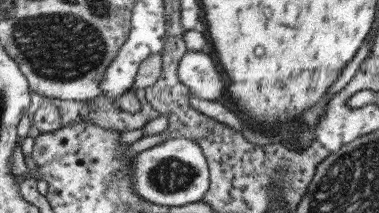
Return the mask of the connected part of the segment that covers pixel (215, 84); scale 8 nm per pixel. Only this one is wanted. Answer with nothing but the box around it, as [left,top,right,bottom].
[178,51,226,101]

